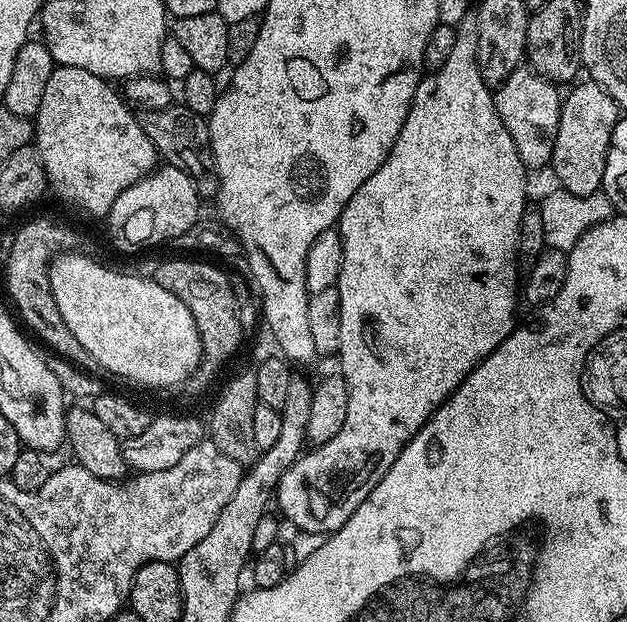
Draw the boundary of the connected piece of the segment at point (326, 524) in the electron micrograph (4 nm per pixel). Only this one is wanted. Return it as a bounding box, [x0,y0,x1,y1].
[277,35,529,533]

